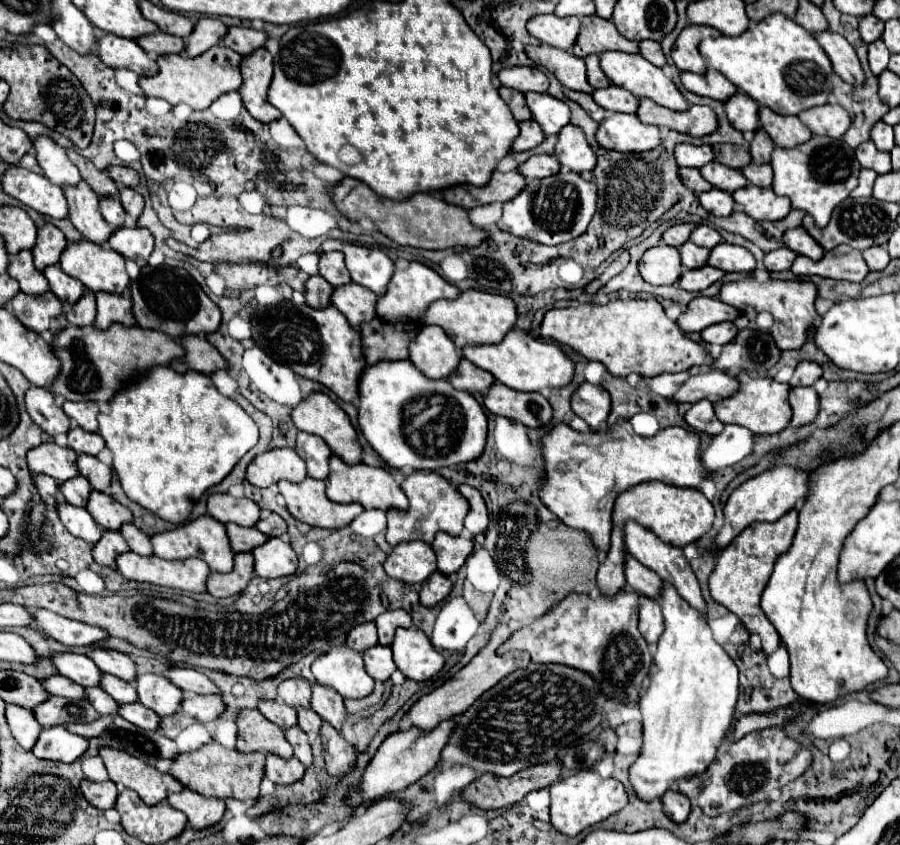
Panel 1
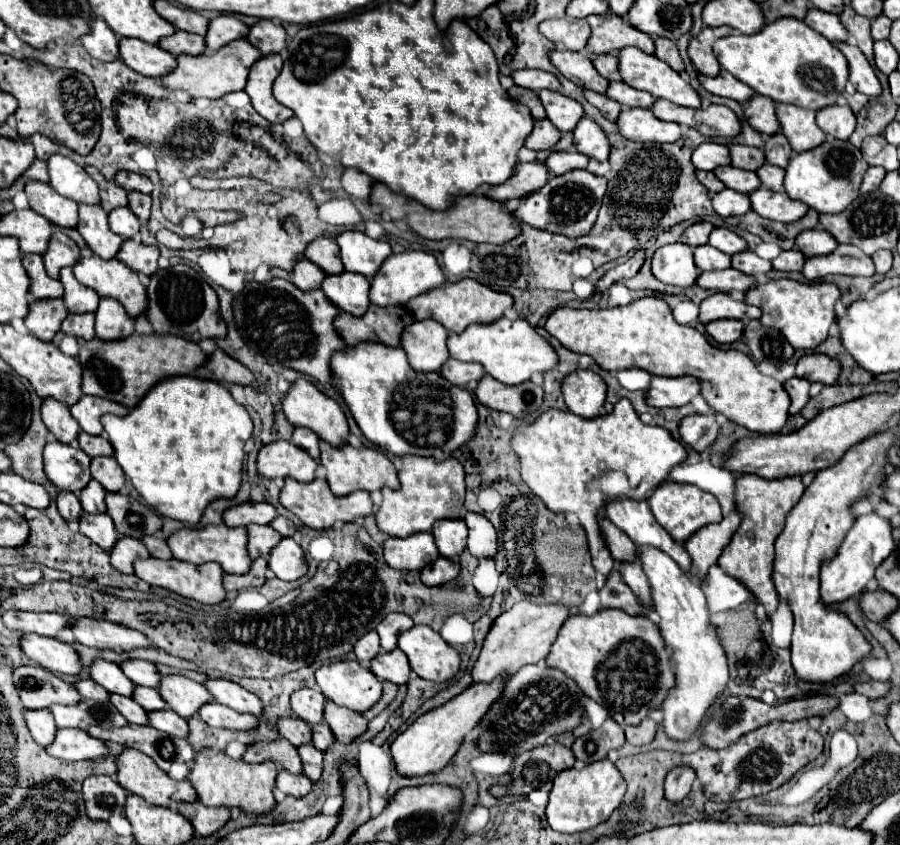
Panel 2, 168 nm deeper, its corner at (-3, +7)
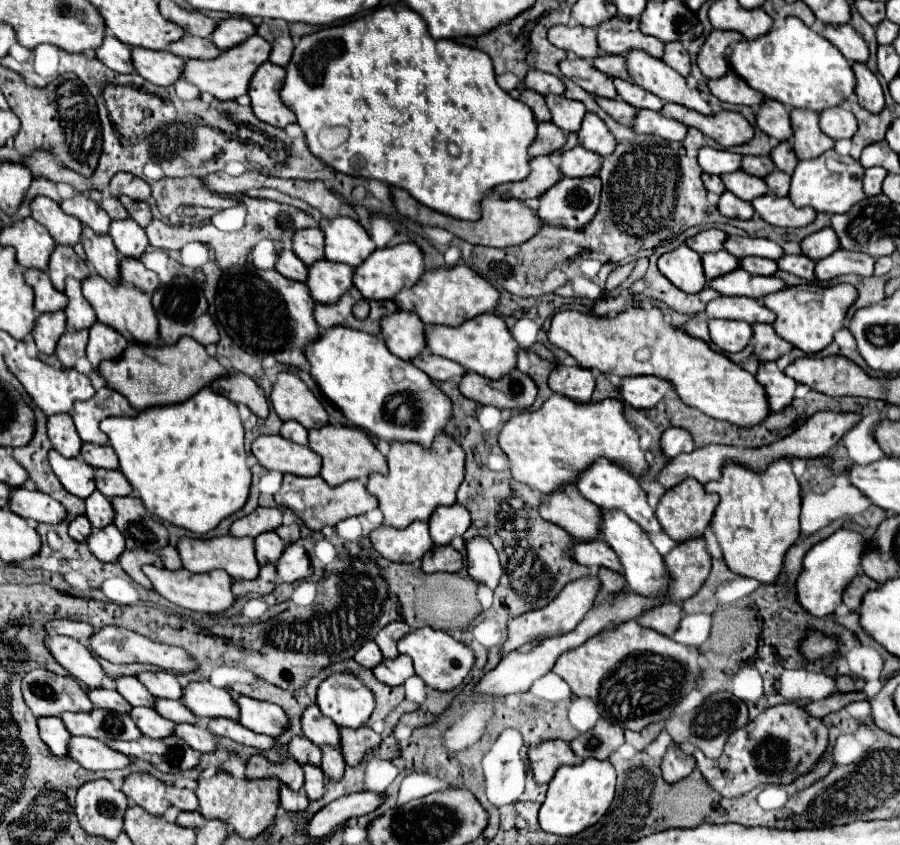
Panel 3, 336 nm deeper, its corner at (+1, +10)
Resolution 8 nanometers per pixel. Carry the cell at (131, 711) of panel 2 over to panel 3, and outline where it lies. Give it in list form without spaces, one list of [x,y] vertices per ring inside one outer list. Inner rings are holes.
[[[134,707],[130,711],[130,717],[134,719],[134,723],[138,725],[138,729],[152,739],[166,739],[168,735],[174,735],[174,727],[176,723],[168,723],[168,719],[164,719],[162,715],[156,715],[154,709],[148,707]]]

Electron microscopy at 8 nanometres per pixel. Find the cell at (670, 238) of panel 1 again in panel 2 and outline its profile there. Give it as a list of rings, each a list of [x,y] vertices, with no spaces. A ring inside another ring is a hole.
[[[696,222],[692,226],[688,226],[682,236],[680,236],[680,242],[682,244],[688,244],[688,246],[700,246],[700,244],[706,244],[708,242],[708,234],[714,226],[710,222]]]

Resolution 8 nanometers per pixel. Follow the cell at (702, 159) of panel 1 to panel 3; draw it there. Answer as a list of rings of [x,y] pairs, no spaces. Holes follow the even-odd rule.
[[[704,147],[698,153],[698,163],[706,173],[712,175],[724,175],[724,173],[734,173],[740,169],[742,155],[736,155],[726,149],[712,149]]]

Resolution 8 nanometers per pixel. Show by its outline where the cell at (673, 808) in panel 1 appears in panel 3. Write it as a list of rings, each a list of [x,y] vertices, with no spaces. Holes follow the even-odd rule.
[[[672,743],[662,759],[662,777],[668,783],[676,783],[688,777],[696,769],[696,759],[680,749],[678,743]]]

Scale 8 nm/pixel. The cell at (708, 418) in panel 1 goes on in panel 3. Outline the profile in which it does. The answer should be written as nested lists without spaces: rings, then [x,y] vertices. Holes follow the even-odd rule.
[[[672,427],[672,429],[664,431],[664,435],[660,439],[660,447],[662,447],[662,455],[666,459],[674,459],[680,453],[694,451],[694,441],[686,429],[674,429]]]

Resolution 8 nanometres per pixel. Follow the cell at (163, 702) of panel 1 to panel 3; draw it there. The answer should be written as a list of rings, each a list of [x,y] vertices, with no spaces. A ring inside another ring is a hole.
[[[210,681],[200,683],[188,683],[184,687],[182,703],[196,715],[206,719],[236,719],[238,721],[238,709],[234,697],[228,693],[228,689],[214,687]]]

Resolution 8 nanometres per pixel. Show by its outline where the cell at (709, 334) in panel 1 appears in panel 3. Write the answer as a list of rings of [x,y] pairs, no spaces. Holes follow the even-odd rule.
[[[710,319],[710,339],[724,353],[742,351],[752,339],[752,325],[744,321],[724,321]]]

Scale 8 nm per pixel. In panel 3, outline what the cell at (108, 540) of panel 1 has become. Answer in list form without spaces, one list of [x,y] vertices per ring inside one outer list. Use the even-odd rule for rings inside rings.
[[[126,549],[122,555],[120,555],[120,567],[142,587],[146,589],[154,589],[152,583],[148,581],[148,577],[142,573],[142,565],[156,565],[156,567],[162,567],[162,561],[156,553],[150,553],[150,551],[130,551]]]

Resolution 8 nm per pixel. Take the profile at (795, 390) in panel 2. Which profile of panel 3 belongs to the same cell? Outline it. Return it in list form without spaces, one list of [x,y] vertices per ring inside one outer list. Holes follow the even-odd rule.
[[[762,361],[756,373],[756,381],[764,387],[766,397],[768,397],[768,407],[772,413],[782,411],[784,407],[790,405],[796,389],[796,381],[784,375],[776,363],[772,361]]]

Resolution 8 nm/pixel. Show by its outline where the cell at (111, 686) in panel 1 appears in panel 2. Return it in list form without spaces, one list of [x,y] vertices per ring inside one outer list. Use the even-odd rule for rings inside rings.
[[[134,686],[132,692],[132,700],[136,700],[140,706],[144,706],[148,712],[150,710],[162,710],[166,708],[166,702],[162,700],[162,696],[158,694],[158,690],[146,688],[146,686]]]

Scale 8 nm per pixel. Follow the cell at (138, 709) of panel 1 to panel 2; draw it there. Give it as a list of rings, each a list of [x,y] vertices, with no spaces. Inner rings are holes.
[[[168,708],[148,712],[148,724],[156,730],[162,730],[162,732],[178,736],[178,738],[186,738],[186,734],[188,734],[186,720]]]

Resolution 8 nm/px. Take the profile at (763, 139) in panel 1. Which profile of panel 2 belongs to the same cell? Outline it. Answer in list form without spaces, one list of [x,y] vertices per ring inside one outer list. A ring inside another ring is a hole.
[[[772,134],[766,138],[766,144],[764,144],[764,156],[766,156],[766,162],[768,164],[774,164],[774,166],[780,166],[784,168],[792,156],[792,150],[790,150],[790,144],[786,140],[784,134]]]

